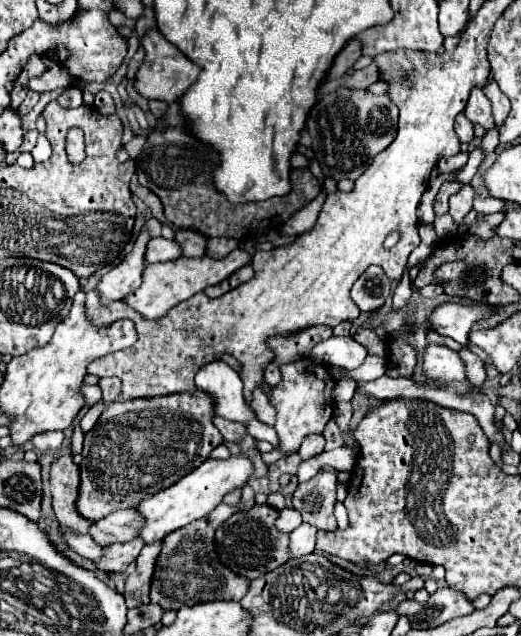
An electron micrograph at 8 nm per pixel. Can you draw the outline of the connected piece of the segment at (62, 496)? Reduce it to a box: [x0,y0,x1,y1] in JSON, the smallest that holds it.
[51,455,93,533]

